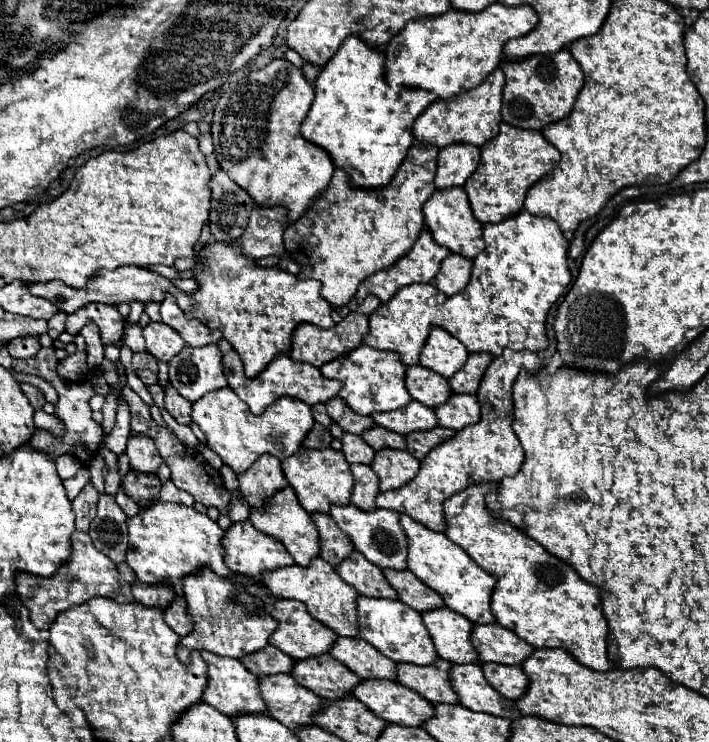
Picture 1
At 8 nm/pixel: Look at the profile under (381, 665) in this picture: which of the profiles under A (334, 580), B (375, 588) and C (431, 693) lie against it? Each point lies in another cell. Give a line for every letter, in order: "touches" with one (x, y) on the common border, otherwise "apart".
A: touches (348, 637)
B: apart
C: touches (397, 672)

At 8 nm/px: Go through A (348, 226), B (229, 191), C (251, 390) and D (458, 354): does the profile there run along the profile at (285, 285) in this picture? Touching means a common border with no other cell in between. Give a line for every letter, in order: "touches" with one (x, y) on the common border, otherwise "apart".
A: touches (320, 288)
B: touches (226, 243)
C: touches (262, 371)
D: apart

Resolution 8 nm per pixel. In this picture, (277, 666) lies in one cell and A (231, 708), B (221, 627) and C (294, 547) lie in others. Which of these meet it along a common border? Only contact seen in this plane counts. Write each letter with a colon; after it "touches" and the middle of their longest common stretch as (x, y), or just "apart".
A: touches (248, 669)
B: touches (254, 651)
C: apart

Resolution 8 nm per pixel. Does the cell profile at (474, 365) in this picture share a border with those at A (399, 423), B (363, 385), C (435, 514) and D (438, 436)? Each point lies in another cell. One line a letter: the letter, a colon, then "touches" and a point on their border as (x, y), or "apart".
A: apart
B: apart
C: touches (483, 375)
D: apart

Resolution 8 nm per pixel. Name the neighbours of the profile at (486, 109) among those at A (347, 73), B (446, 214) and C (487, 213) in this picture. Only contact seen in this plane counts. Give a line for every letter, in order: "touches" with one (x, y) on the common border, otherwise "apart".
A: touches (418, 117)
B: apart
C: touches (493, 136)

